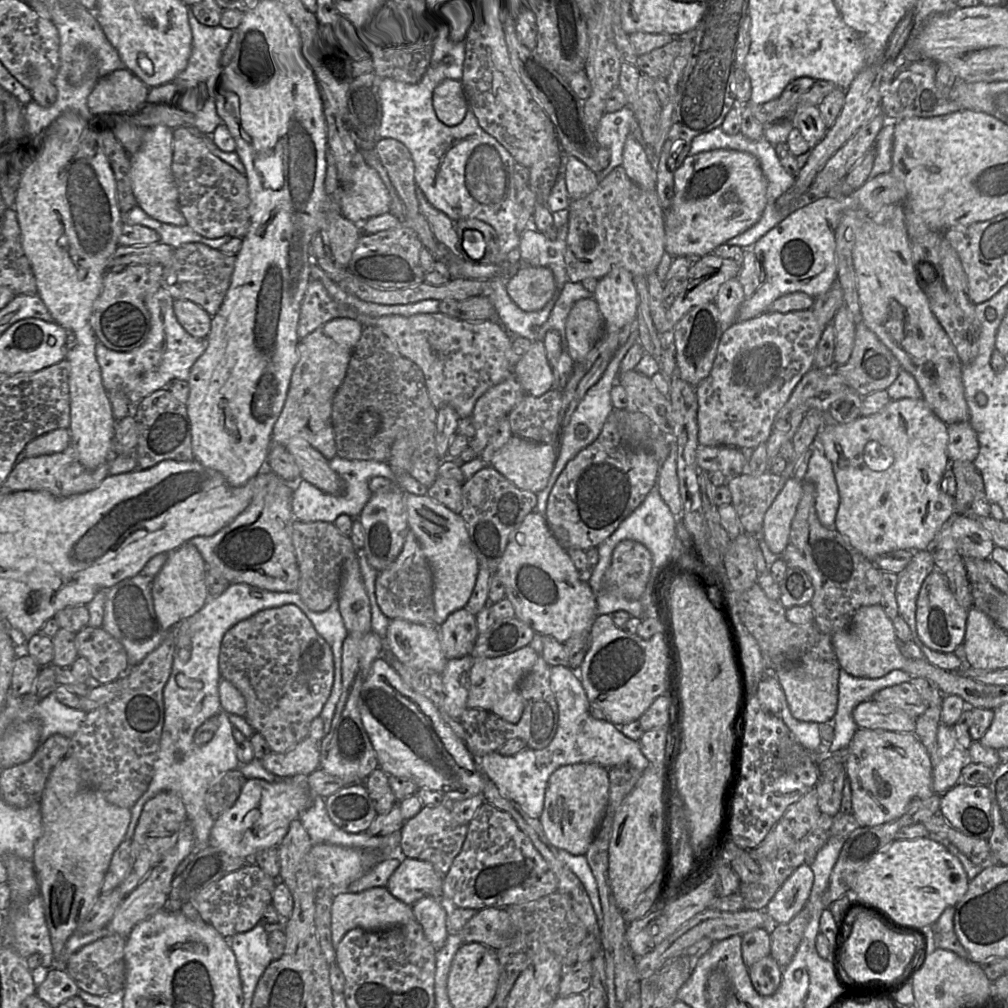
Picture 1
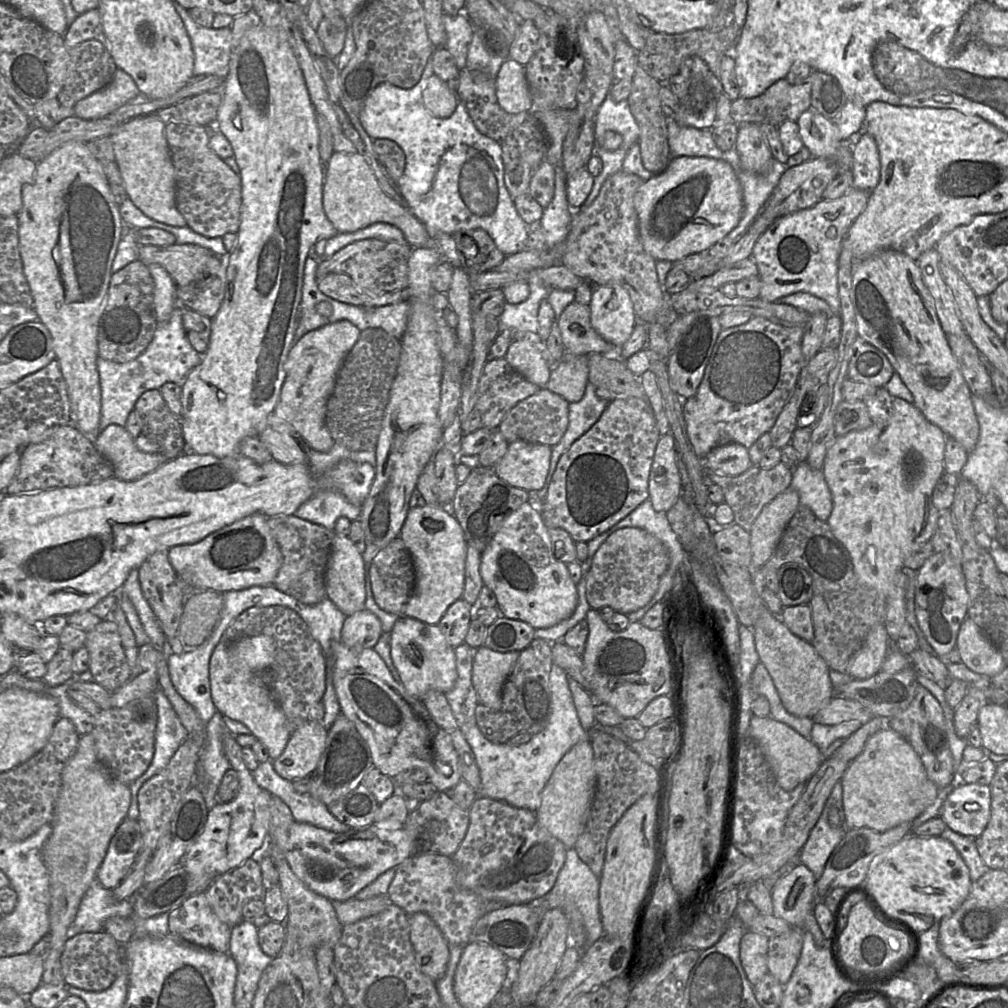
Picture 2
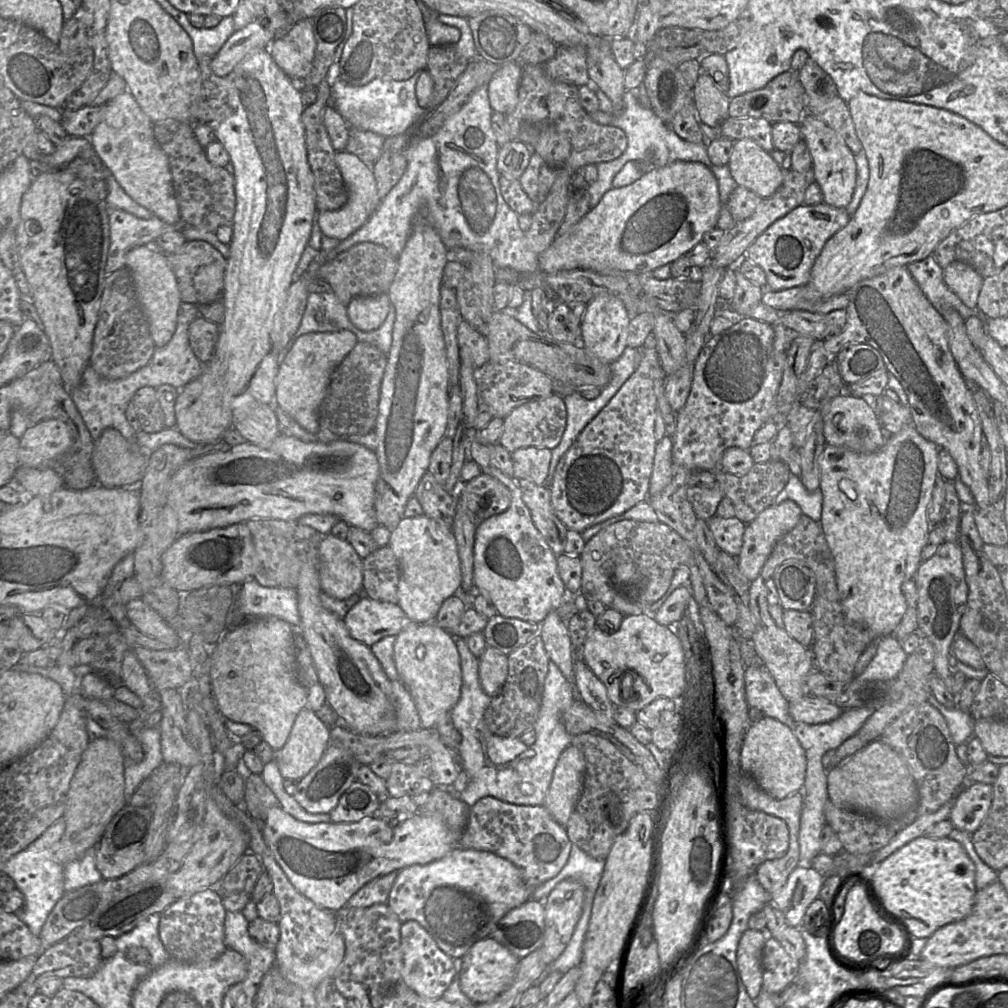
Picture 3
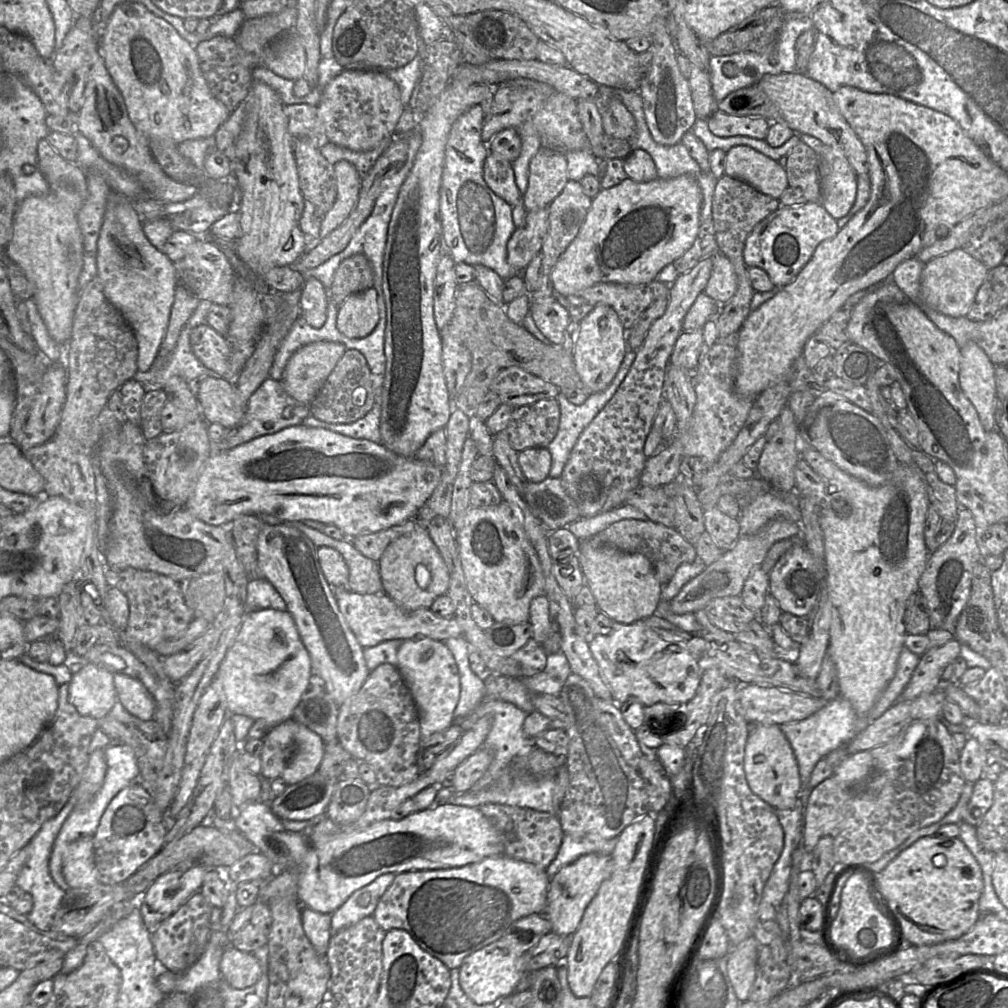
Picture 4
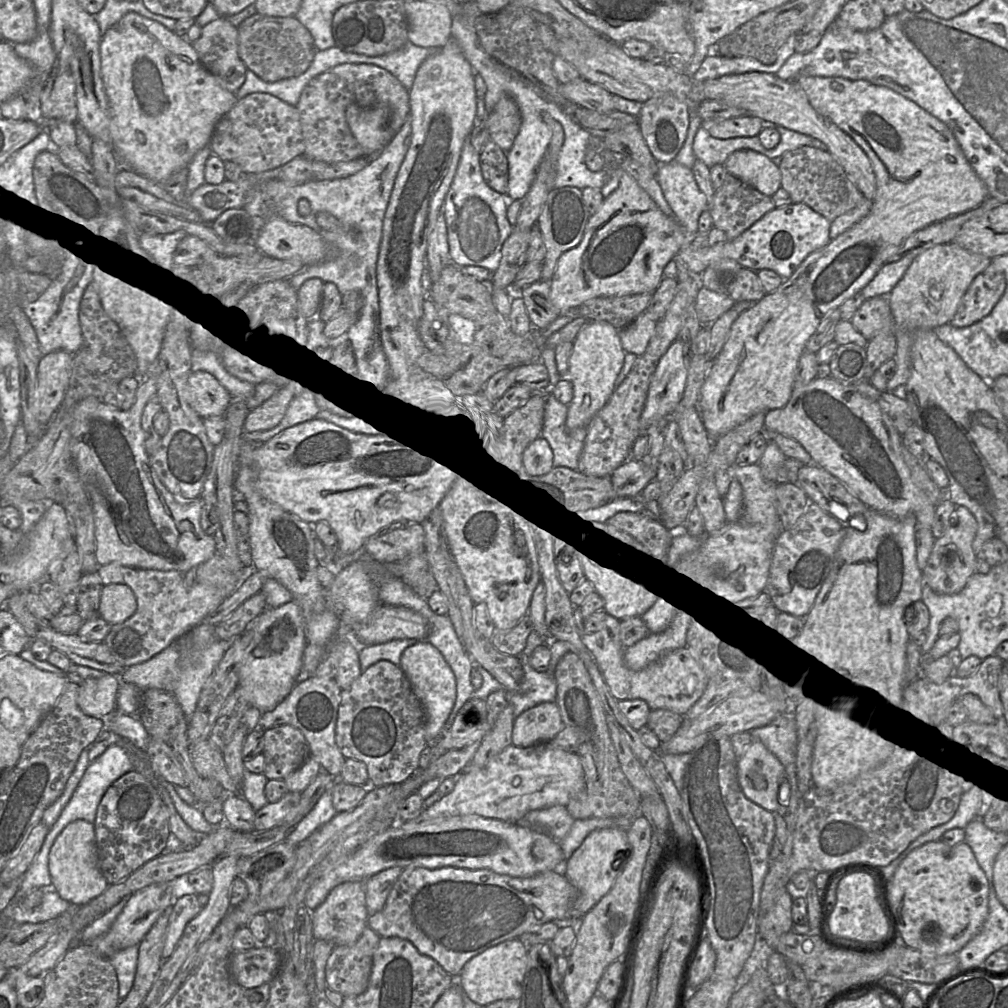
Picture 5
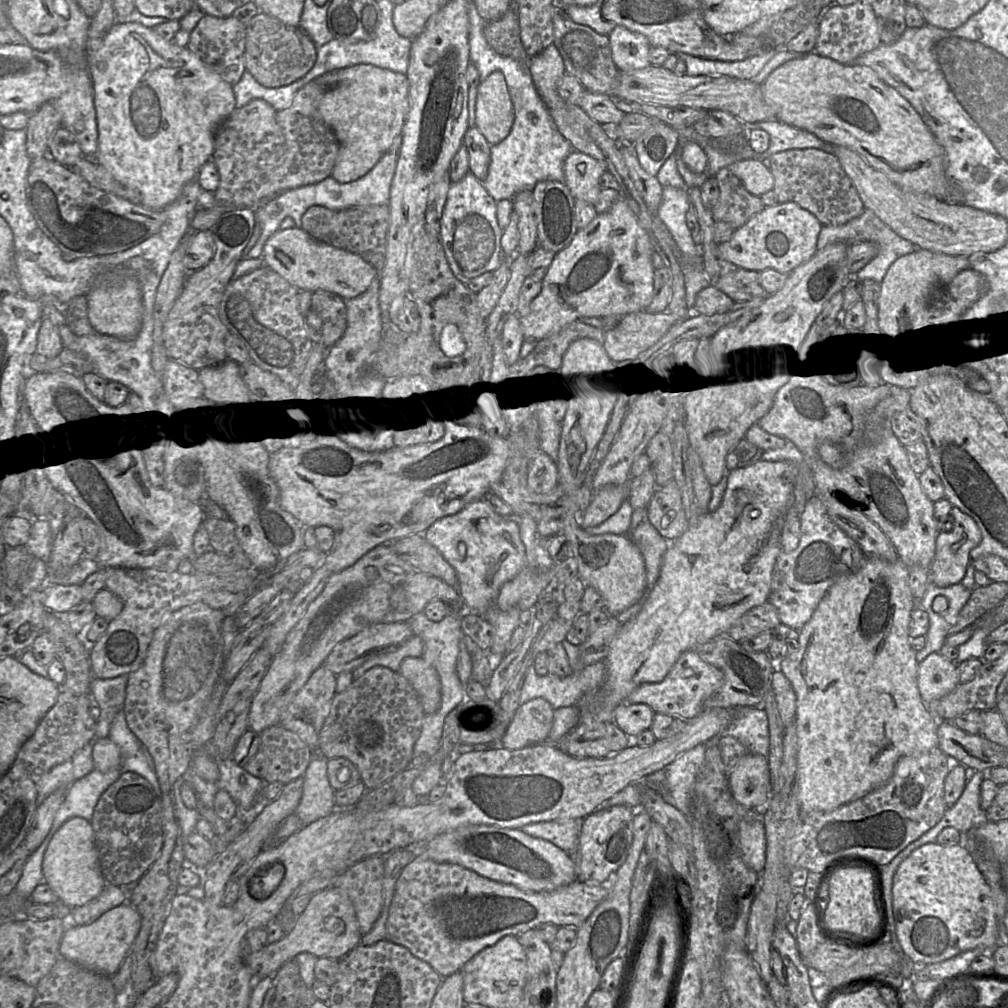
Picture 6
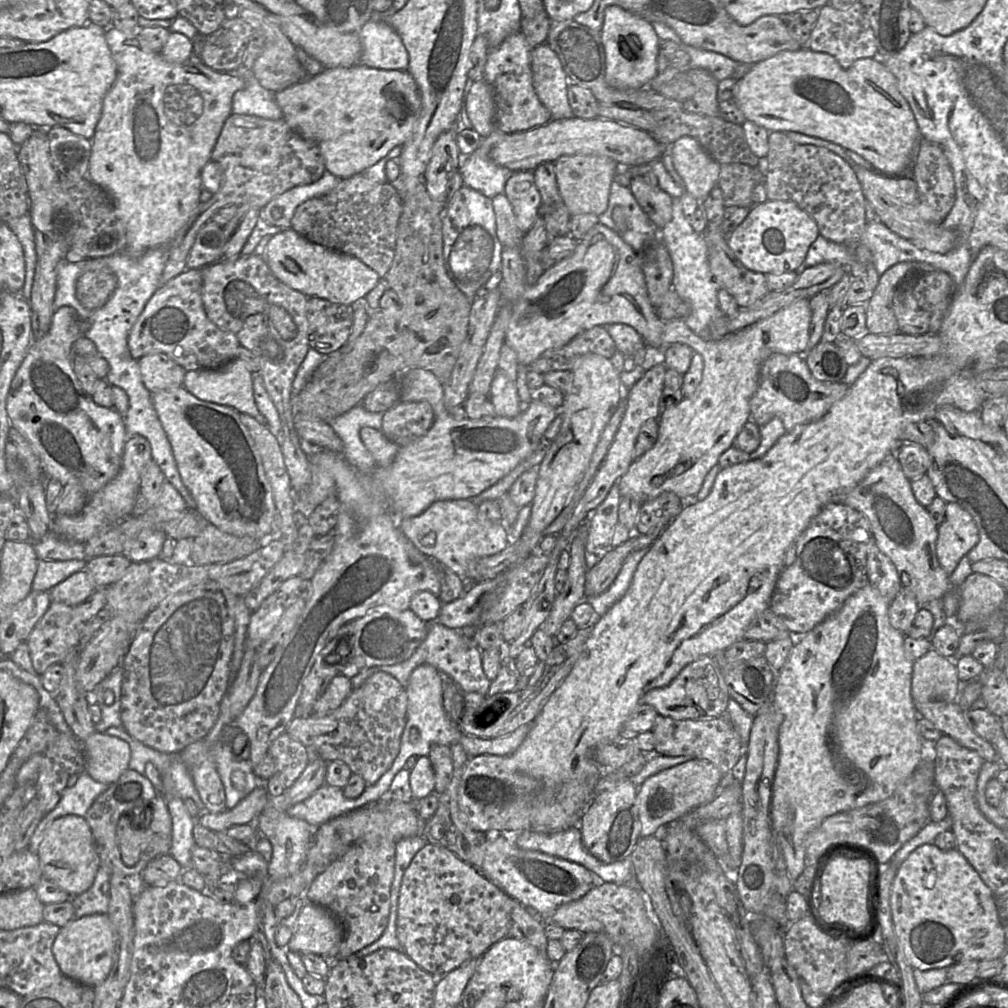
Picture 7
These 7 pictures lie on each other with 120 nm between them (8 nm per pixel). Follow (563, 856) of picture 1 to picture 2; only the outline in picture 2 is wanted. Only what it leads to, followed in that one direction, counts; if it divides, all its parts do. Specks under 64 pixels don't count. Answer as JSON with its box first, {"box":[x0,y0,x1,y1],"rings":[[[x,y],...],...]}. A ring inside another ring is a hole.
{"box":[529,847,604,945],"rings":[[[574,847],[567,849],[565,862],[554,886],[547,894],[529,904],[540,909],[562,909],[564,905],[574,905],[583,917],[587,945],[591,945],[604,935],[599,911],[599,880],[600,878],[580,859]]]}

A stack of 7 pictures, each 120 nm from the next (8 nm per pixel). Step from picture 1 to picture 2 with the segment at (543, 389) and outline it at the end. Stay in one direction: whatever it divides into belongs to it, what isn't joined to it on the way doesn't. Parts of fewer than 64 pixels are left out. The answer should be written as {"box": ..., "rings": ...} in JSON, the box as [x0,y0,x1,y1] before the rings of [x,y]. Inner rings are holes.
{"box":[505,338,552,389],"rings":[[[528,338],[513,339],[505,358],[526,380],[540,389],[546,387],[552,368],[541,351]]]}

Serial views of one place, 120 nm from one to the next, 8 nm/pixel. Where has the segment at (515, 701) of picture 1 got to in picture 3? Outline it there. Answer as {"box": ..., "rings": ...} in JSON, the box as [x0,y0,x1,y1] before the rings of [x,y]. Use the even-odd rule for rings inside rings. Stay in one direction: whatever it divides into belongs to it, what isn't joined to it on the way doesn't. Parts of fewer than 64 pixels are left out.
{"box":[479,646,508,697],"rings":[[[487,646],[479,660],[479,680],[482,689],[490,697],[496,697],[507,678],[508,657]]]}

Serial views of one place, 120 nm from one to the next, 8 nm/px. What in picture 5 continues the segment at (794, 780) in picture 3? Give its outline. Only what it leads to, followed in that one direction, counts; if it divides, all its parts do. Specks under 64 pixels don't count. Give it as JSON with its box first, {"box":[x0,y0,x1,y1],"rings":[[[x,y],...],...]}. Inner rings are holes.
{"box":[738,740,785,812],"rings":[[[753,740],[746,752],[738,759],[739,785],[745,796],[762,808],[775,812],[779,808],[778,791],[785,776],[785,766],[759,740]]]}

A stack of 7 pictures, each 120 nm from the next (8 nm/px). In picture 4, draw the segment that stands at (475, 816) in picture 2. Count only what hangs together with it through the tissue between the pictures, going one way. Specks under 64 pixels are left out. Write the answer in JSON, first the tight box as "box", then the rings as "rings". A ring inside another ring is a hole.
{"box":[478,803,564,870],"rings":[[[493,803],[483,804],[478,809],[503,835],[504,856],[530,862],[545,870],[555,859],[564,837],[558,815]]]}

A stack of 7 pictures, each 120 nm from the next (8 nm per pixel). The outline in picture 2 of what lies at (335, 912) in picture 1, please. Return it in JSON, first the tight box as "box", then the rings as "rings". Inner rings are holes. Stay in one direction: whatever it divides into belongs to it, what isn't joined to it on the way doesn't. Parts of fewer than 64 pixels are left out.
{"box":[333,895,392,926],"rings":[[[388,895],[360,901],[352,898],[347,901],[333,903],[336,915],[343,926],[377,915],[392,904]]]}

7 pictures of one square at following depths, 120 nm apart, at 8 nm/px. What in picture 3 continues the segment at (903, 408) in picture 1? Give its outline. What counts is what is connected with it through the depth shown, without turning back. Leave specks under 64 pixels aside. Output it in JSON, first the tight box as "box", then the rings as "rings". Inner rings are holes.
{"box":[819,424,939,641],"rings":[[[912,424],[886,436],[884,445],[875,452],[859,453],[827,445],[819,457],[823,496],[820,523],[834,557],[841,604],[847,618],[866,629],[873,641],[892,635],[906,611],[901,587],[922,563],[921,552],[931,529],[927,509],[938,478],[939,452],[939,447],[921,436]]]}

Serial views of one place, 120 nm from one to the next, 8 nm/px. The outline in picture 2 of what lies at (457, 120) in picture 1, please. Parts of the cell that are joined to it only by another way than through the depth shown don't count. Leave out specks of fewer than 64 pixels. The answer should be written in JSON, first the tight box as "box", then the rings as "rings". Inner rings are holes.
{"box":[422,75,460,118],"rings":[[[436,75],[428,79],[422,97],[427,110],[439,118],[450,117],[460,100],[457,92]]]}

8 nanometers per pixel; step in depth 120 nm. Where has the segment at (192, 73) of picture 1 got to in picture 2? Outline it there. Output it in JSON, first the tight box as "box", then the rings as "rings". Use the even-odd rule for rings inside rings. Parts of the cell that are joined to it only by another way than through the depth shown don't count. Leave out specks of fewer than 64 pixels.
{"box":[173,1,231,79],"rings":[[[173,1],[194,52],[194,76],[216,75],[226,79],[231,56],[231,26],[205,28],[193,21],[189,11]]]}

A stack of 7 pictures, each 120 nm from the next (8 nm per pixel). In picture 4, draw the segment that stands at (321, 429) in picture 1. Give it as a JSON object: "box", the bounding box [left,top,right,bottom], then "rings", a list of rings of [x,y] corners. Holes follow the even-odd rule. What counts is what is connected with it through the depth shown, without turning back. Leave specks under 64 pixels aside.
{"box":[281,341,346,406],"rings":[[[319,341],[297,350],[287,362],[281,379],[287,394],[310,406],[346,349],[338,342]]]}

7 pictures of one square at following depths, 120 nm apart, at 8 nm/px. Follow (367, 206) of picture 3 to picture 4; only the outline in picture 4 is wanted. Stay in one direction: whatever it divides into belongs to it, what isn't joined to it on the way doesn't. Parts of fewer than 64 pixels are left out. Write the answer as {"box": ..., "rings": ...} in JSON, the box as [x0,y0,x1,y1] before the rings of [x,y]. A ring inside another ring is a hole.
{"box":[320,160,362,239],"rings":[[[346,160],[334,164],[337,196],[331,209],[323,216],[320,239],[341,225],[355,207],[361,189],[362,175]]]}

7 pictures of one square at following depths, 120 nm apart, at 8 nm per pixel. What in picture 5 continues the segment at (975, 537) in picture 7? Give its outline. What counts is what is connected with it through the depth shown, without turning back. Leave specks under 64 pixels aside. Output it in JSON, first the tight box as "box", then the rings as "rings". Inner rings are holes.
{"box":[923,506,978,594],"rings":[[[957,506],[950,518],[950,526],[943,536],[936,539],[923,570],[924,583],[938,594],[959,593],[976,571],[976,553],[972,544],[978,524],[974,515],[965,506]]]}

